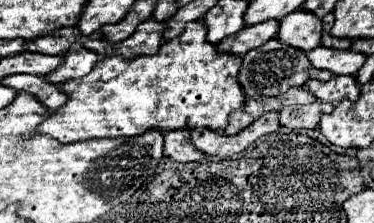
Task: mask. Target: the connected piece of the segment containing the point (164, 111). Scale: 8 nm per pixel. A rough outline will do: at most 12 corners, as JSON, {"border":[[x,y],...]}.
{"border":[[188,22],[152,56],[60,84],[36,132],[72,144],[224,130],[240,56]]}

